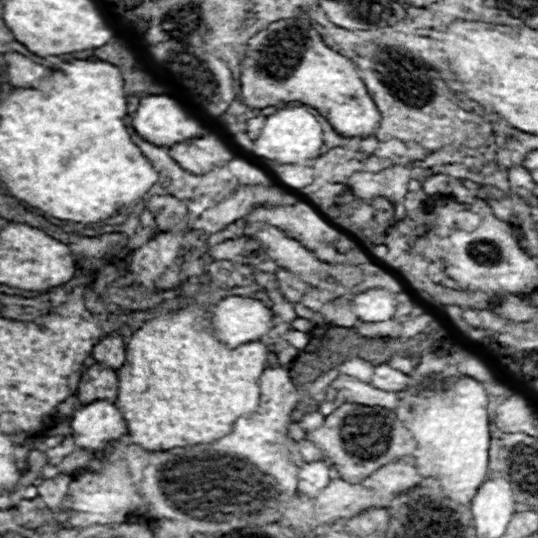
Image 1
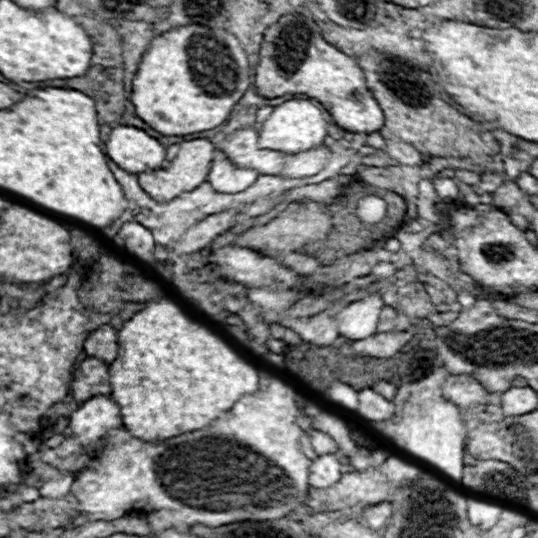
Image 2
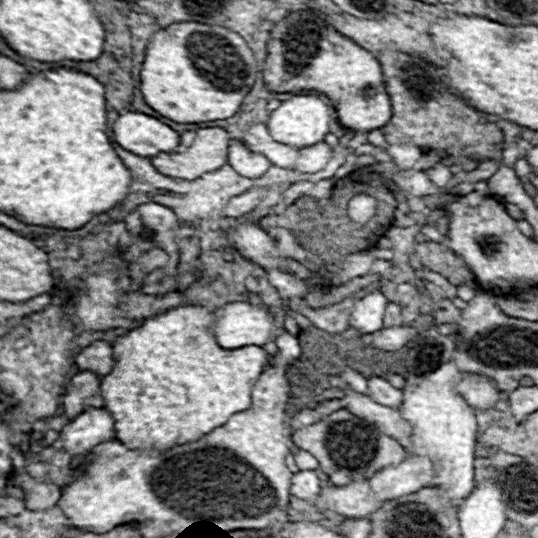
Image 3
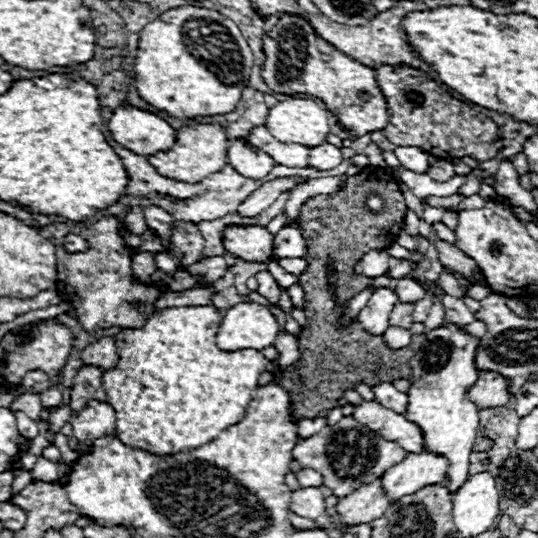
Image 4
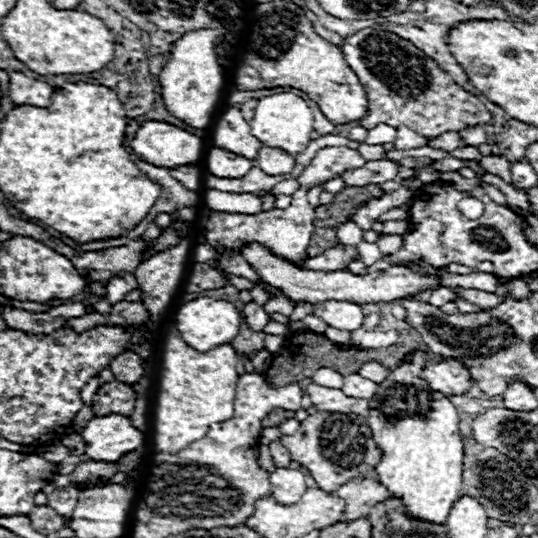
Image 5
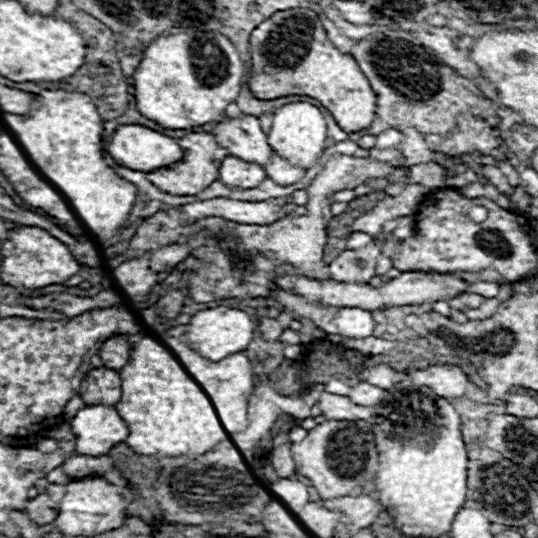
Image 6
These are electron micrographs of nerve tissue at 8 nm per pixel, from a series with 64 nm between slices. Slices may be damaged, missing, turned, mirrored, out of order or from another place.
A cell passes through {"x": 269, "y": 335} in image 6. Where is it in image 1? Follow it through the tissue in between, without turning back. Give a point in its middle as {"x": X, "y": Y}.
{"x": 284, "y": 310}

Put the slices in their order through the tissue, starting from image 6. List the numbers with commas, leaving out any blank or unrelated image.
6, 5, 1, 2, 3, 4

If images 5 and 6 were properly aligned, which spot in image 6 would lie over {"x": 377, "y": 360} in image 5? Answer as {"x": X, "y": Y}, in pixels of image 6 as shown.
{"x": 387, "y": 367}

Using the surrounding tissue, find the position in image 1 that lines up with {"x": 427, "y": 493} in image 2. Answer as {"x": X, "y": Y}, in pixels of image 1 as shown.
{"x": 426, "y": 501}

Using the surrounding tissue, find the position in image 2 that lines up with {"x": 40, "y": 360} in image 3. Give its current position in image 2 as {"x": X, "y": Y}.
{"x": 49, "y": 346}

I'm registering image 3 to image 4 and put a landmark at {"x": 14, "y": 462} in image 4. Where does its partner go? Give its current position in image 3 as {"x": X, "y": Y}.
{"x": 6, "y": 479}

